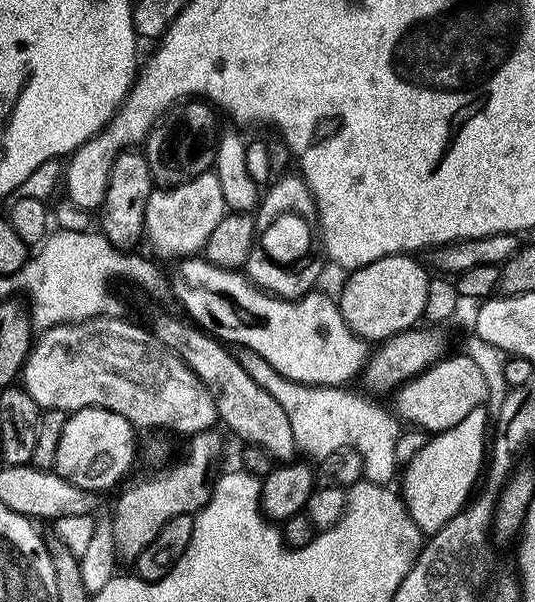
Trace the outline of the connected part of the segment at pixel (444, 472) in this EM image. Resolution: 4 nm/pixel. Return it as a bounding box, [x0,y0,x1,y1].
[401,408,489,532]

